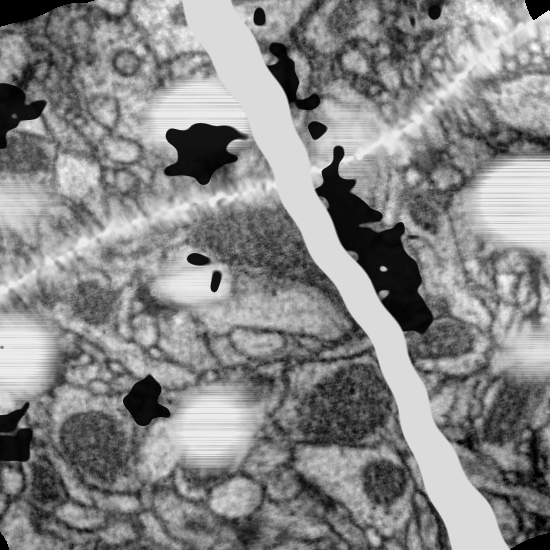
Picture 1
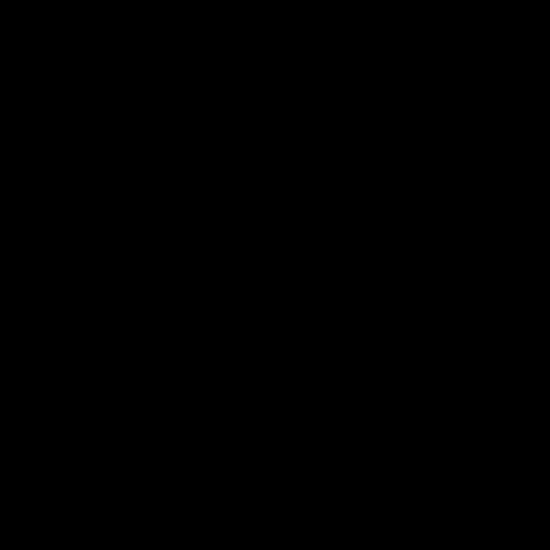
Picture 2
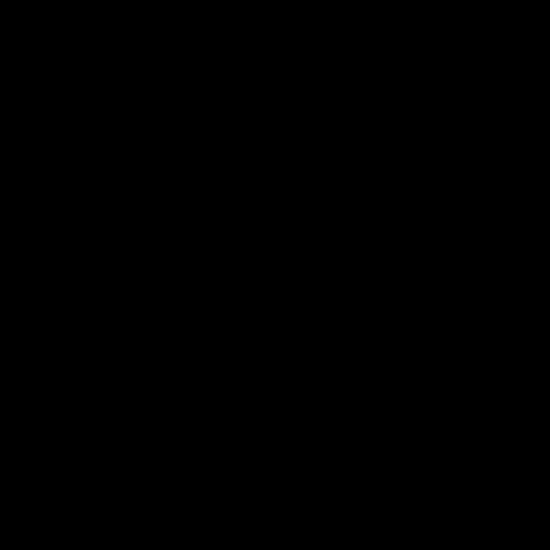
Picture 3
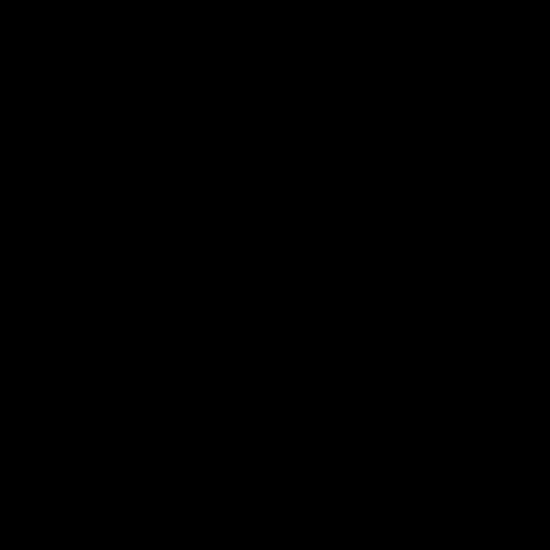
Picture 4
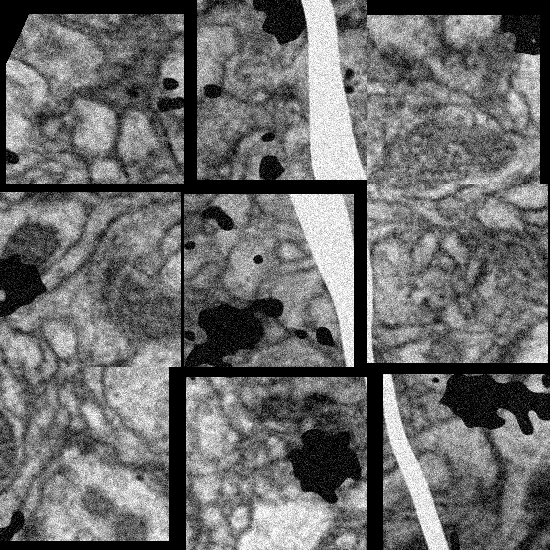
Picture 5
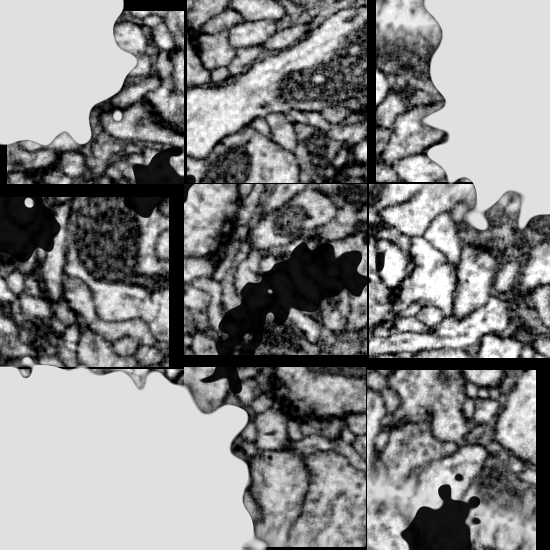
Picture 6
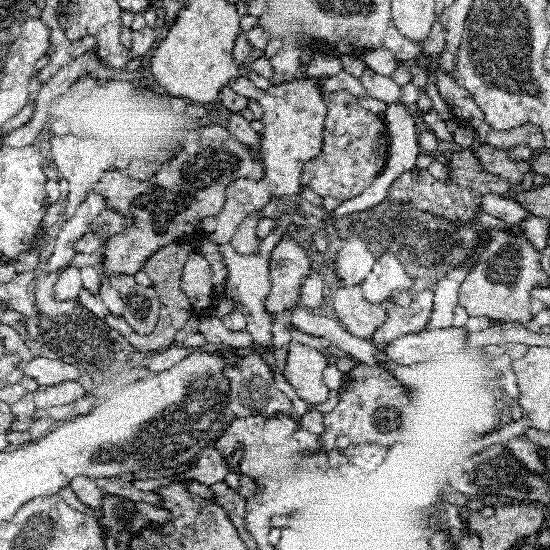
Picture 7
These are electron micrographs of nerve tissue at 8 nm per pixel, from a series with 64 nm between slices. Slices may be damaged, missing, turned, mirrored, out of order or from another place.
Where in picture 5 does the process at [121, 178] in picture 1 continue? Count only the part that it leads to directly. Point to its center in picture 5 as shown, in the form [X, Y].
[422, 254]

